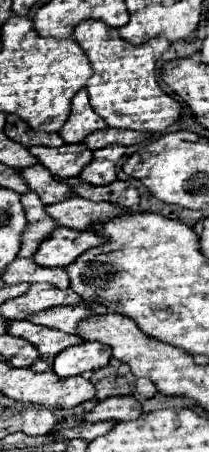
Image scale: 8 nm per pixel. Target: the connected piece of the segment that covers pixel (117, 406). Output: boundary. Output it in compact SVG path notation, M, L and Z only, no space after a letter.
M117 396L117 398L105 398L97 402L89 412L83 414L85 422L103 422L103 420L115 420L115 422L127 422L141 416L143 406L133 396Z

